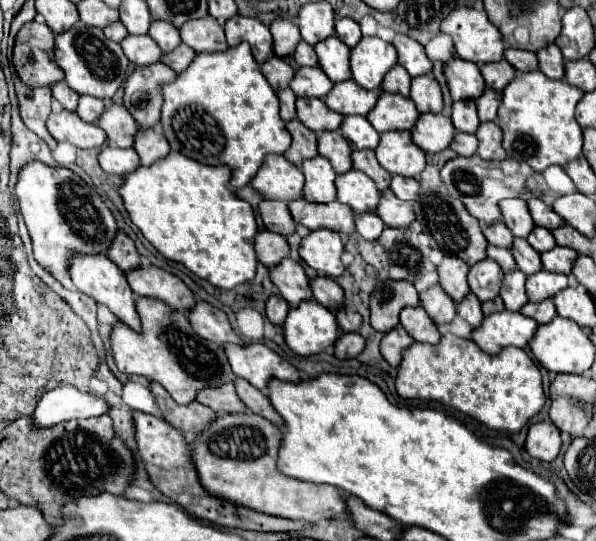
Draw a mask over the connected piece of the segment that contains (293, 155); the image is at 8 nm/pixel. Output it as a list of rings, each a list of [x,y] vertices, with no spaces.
[[[293,119],[287,123],[287,131],[291,133],[293,139],[291,147],[283,153],[287,161],[291,161],[293,165],[301,165],[301,161],[317,155],[317,137],[311,129],[307,129],[301,121]]]

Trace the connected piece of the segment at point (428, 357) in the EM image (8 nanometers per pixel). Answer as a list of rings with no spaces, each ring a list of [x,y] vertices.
[[[453,333],[441,337],[439,345],[413,343],[403,353],[395,389],[403,399],[425,399],[449,405],[491,429],[521,431],[545,405],[541,371],[531,357],[517,347],[505,347],[497,355],[481,351],[473,341]]]

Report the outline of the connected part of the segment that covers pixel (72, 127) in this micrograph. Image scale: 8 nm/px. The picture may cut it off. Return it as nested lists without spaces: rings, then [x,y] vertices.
[[[59,111],[51,113],[47,119],[47,131],[55,141],[67,141],[79,149],[103,147],[107,137],[105,131],[95,123],[85,123],[77,113]]]

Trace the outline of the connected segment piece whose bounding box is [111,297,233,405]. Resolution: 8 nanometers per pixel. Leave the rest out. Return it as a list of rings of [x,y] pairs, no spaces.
[[[145,297],[137,299],[137,313],[141,317],[143,333],[135,333],[123,323],[115,325],[111,331],[111,349],[121,373],[143,375],[149,381],[163,385],[181,405],[193,403],[197,393],[205,387],[219,387],[233,381],[225,351],[219,345],[197,337],[185,313],[169,309],[163,301],[149,301]]]

